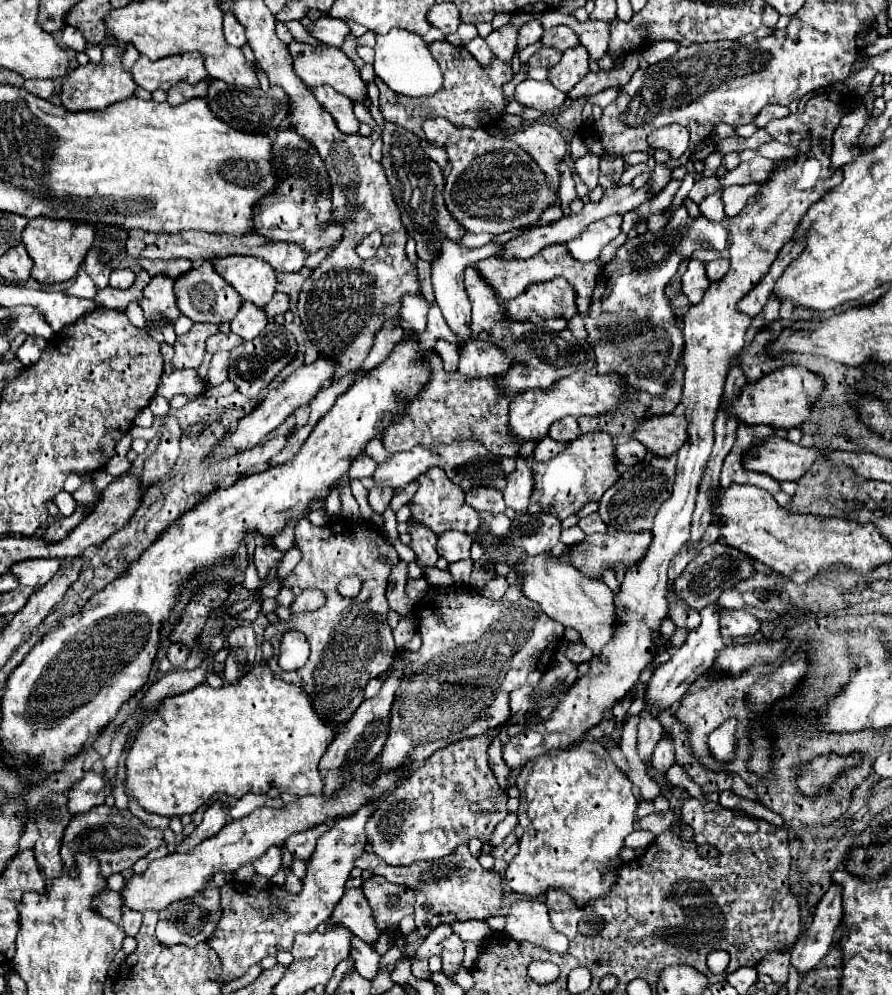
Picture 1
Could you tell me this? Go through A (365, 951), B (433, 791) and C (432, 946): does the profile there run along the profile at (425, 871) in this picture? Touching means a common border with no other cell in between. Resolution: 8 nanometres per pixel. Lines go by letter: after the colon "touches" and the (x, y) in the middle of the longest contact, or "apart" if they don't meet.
A: apart
B: touches (418, 860)
C: touches (428, 935)

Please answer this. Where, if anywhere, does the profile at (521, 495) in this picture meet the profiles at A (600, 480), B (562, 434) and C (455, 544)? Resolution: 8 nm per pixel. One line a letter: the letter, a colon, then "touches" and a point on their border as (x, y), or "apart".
A: touches (532, 486)
B: apart
C: apart

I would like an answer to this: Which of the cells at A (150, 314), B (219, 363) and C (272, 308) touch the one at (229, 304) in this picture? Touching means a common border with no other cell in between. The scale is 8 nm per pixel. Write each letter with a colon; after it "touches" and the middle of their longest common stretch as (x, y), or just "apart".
A: touches (176, 297)
B: apart
C: apart

